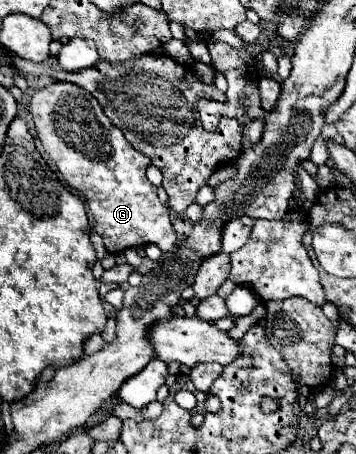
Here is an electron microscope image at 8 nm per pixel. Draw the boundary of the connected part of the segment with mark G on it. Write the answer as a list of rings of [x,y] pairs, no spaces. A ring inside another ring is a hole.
[[[52,83],[32,95],[30,113],[38,139],[64,181],[86,197],[94,231],[104,239],[108,253],[116,255],[124,249],[150,243],[158,245],[164,253],[176,251],[178,237],[172,229],[168,207],[160,203],[156,187],[146,177],[150,159],[130,147],[118,127],[104,125],[108,117],[96,97],[74,83]]]

